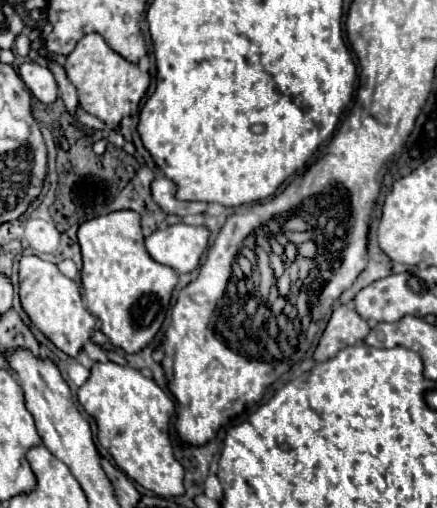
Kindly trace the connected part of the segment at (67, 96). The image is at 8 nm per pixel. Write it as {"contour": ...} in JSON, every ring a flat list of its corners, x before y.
{"contour":[[51,60,51,62,49,62,49,68,51,68,51,72,53,72,55,78,57,78,57,84,59,84,59,96,61,96,61,100,65,102,67,112,69,112,71,116,77,116,79,100,77,100,75,86,69,82,69,78,65,76,65,70,63,70,59,64,55,64,55,62]]}

